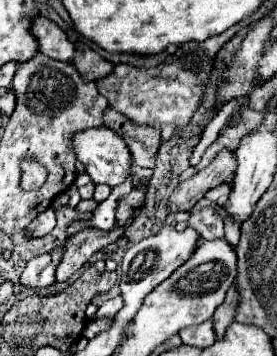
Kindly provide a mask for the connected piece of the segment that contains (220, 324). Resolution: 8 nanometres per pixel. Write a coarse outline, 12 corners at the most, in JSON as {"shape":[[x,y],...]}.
{"shape":[[231,286],[225,302],[215,310],[213,324],[217,338],[235,320],[237,302],[235,286]]}

